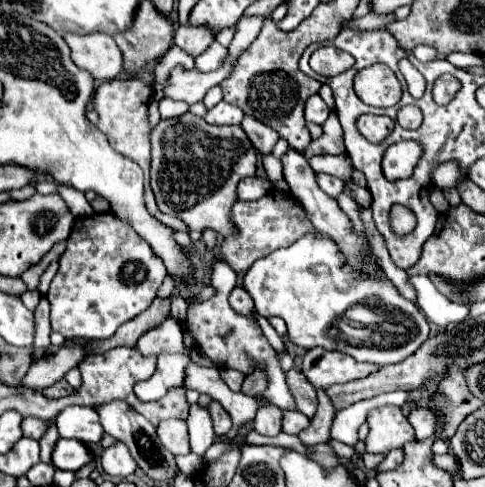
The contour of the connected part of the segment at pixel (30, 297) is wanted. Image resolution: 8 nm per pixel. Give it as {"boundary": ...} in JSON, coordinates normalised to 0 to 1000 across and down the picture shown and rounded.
{"boundary":[[[56,595],[56,600],[49,600],[43,608],[43,616],[47,624],[66,641],[74,634],[76,626],[82,620],[85,604],[78,595]]]}

